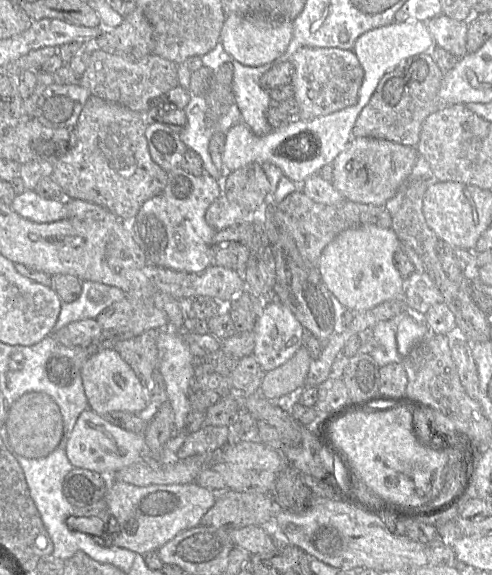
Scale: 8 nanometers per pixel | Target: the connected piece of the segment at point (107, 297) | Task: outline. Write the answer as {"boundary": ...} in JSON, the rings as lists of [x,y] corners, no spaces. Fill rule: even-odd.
{"boundary":[[[82,281],[81,286],[75,301],[62,302],[53,332],[72,322],[95,319],[104,309],[126,297],[121,289],[98,282]]]}

